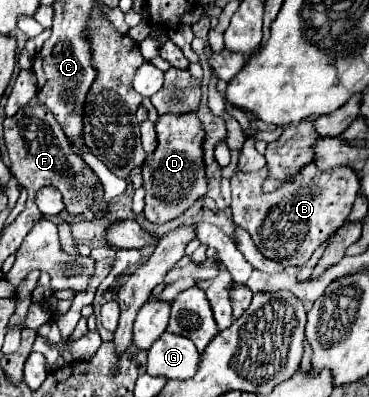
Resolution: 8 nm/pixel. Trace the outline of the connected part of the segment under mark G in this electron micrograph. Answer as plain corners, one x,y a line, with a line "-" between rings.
164,332
148,350
146,372
166,380
188,380
196,374
200,354
192,340

